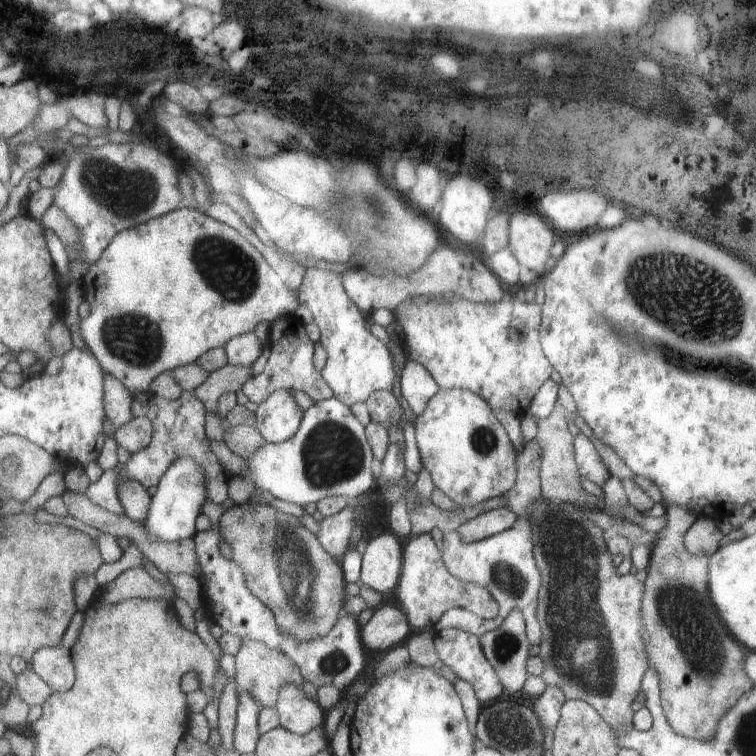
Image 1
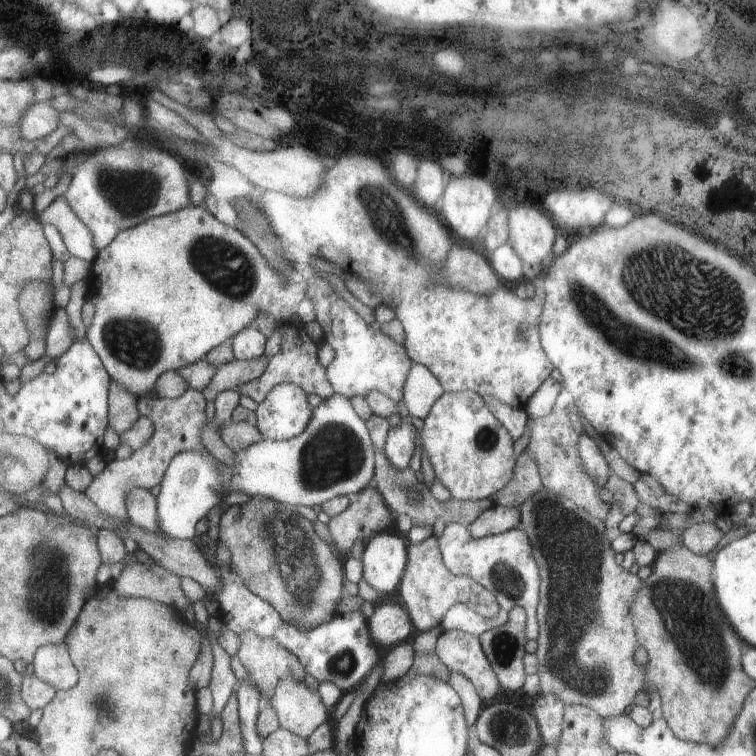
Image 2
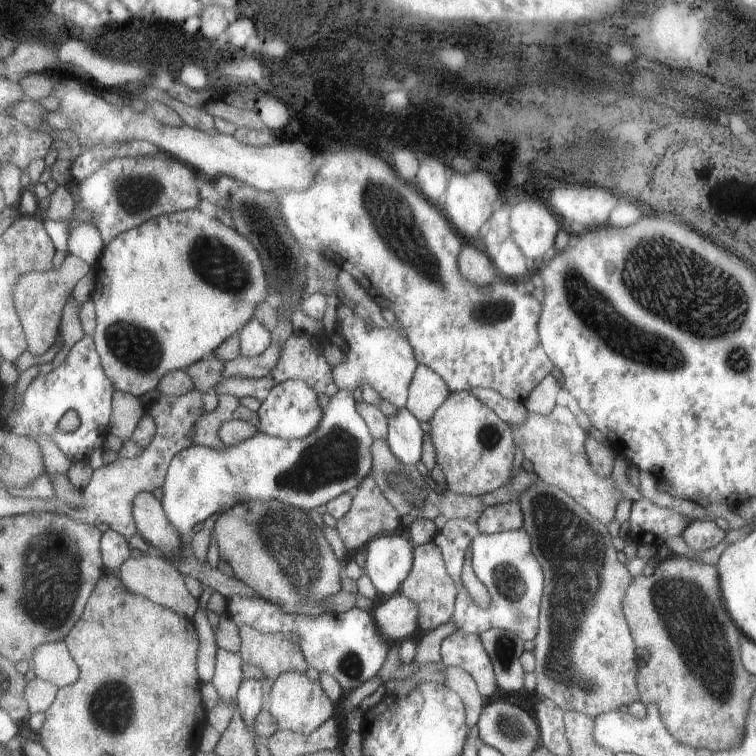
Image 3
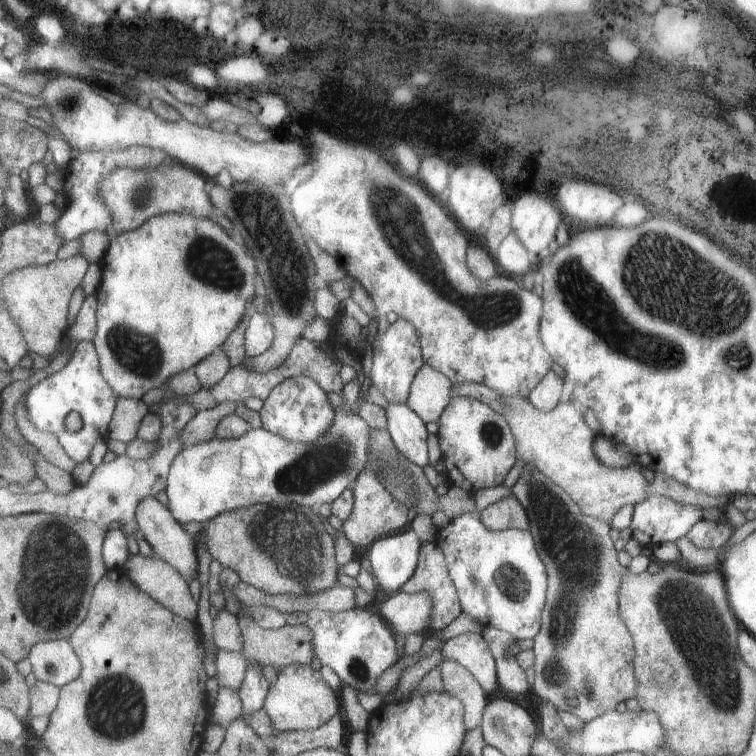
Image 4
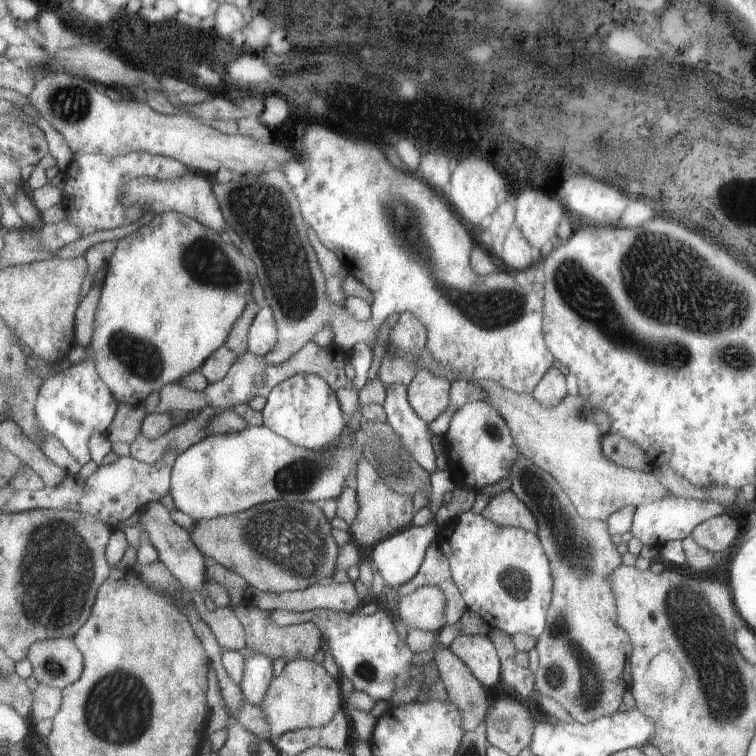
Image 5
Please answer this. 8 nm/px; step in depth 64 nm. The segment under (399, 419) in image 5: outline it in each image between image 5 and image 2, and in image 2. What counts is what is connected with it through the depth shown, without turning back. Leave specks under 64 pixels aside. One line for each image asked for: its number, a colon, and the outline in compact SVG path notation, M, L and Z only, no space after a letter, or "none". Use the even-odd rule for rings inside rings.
2: M409 416L405 422L401 422L401 428L391 428L385 452L387 452L391 466L397 470L409 468L409 460L411 460L411 454L415 450L415 436L419 440L417 424L419 422Z
3: M397 408L397 416L391 418L391 430L387 442L391 452L405 466L415 466L423 460L423 450L427 444L427 432L423 432L423 422L409 410Z
4: M389 404L387 416L389 416L389 432L401 454L405 454L411 462L423 468L429 466L431 432L427 428L427 422L409 404Z

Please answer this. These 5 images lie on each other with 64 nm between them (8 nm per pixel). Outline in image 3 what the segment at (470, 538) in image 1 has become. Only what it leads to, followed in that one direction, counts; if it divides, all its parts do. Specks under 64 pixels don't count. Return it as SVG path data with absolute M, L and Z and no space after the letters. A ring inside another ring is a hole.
M519 502L487 506L487 510L483 512L483 516L477 524L479 524L479 530L487 536L509 532L509 530L523 530L525 528L525 512Z

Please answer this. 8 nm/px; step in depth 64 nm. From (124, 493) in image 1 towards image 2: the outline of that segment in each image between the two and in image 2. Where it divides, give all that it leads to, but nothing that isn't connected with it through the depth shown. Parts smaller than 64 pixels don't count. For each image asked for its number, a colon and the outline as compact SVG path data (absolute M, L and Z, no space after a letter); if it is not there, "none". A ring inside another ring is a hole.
2: M133 488L127 494L127 506L129 506L129 520L139 524L141 528L147 528L151 532L163 534L159 528L159 522L155 522L157 512L157 496L153 496L147 488Z

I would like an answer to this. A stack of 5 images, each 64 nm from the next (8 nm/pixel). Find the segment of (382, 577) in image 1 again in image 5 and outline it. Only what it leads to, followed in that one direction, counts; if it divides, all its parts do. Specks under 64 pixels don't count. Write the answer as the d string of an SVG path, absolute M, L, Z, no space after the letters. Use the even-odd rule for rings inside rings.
M451 468L451 470L447 470L447 472L445 472L445 470L433 472L433 474L431 474L431 484L433 484L433 486L431 486L429 510L431 510L433 518L429 520L429 524L423 526L423 528L411 526L411 528L407 528L407 530L399 532L399 534L395 534L395 536L391 536L391 538L379 542L379 544L375 546L375 550L373 550L373 566L383 574L383 578L387 580L387 586L391 586L391 588L395 588L395 590L397 590L401 584L409 582L411 578L415 578L415 576L419 574L419 570L421 570L421 566L423 566L423 562L425 562L425 556L427 556L429 548L433 546L433 542L439 540L439 534L441 534L441 528L443 528L443 526L437 526L435 514L437 514L437 510L441 508L441 504L445 502L445 494L449 494L453 488L459 486L455 468Z

